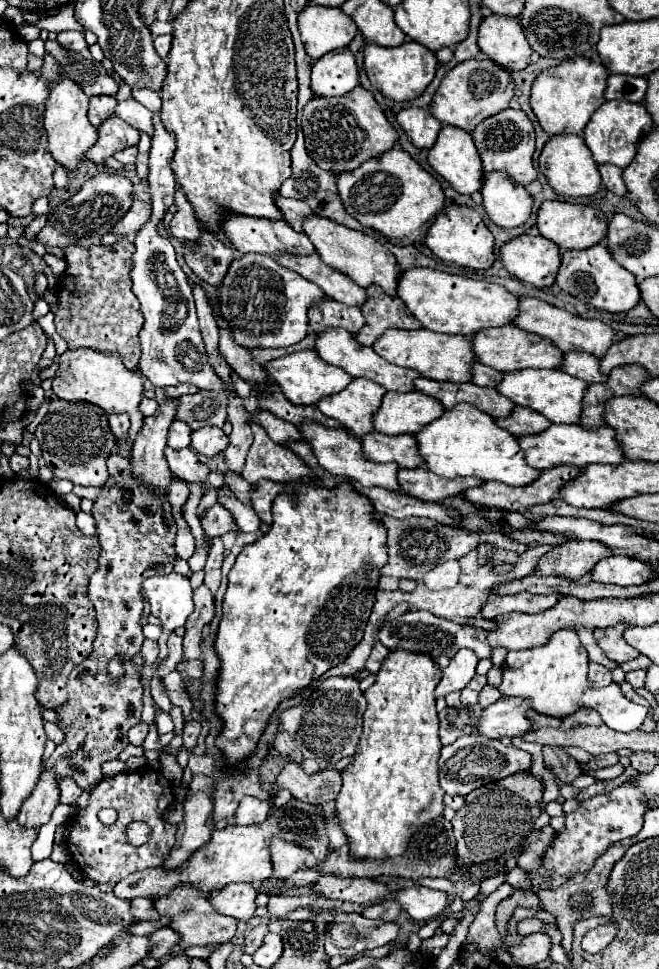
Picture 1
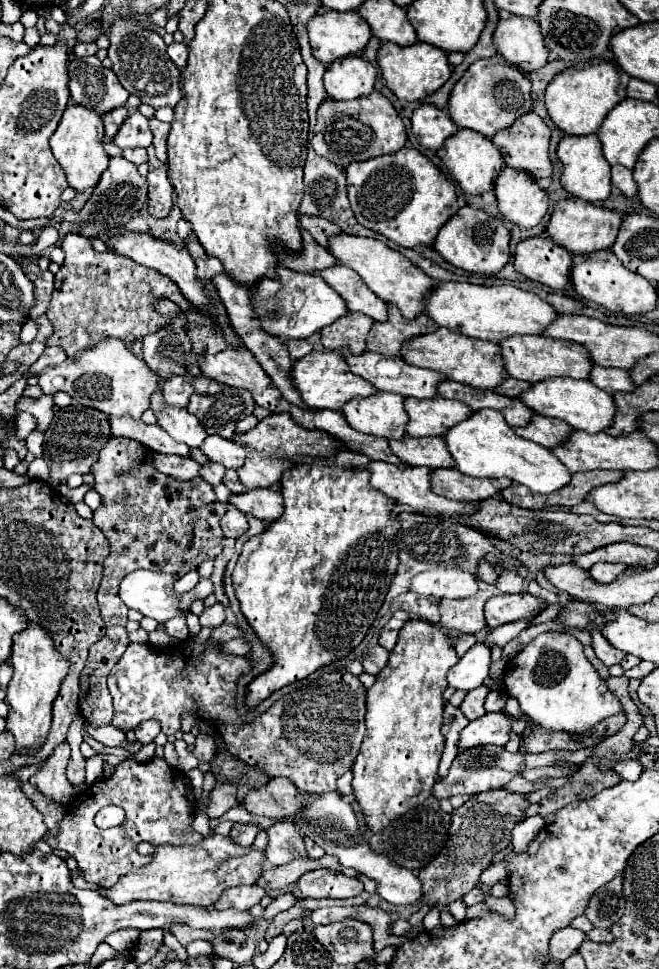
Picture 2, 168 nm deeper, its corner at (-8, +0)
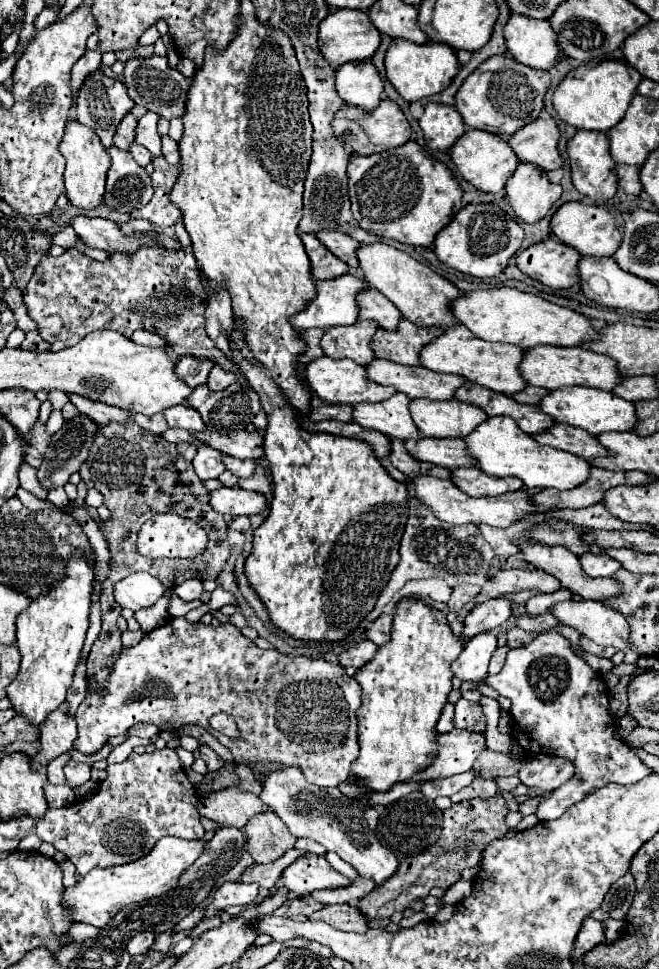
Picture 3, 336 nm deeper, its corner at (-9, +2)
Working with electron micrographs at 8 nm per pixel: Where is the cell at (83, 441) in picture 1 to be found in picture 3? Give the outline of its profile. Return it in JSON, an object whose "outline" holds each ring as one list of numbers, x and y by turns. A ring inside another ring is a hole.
{"outline":[[79,416,65,422,63,428,53,434,53,442,37,470,37,478,45,490,53,490,69,482,69,476,87,460,95,432,97,424,87,416]]}

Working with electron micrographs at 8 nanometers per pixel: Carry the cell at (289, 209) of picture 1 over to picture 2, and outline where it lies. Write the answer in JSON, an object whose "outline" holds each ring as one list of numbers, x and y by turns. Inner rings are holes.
{"outline":[[302,214,302,216,300,216,300,228,308,230,310,236,312,236,320,246,326,246,326,248,328,248,328,238,330,238,332,234,338,234,338,232,340,232,340,228,338,228,334,222,326,220,326,218,320,218,320,216,308,216,308,214]]}

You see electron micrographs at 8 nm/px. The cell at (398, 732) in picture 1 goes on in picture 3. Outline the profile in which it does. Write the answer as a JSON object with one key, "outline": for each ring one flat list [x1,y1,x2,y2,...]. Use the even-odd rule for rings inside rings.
{"outline":[[401,598,393,614,391,640,377,648,375,656,357,670,353,676,361,686,361,706,357,708,359,720,359,756,351,770,365,780,371,790,391,790,395,782,403,782,415,772,425,770,435,756,435,724,451,692,451,664,463,650,463,640,451,632,447,616,419,598]]}

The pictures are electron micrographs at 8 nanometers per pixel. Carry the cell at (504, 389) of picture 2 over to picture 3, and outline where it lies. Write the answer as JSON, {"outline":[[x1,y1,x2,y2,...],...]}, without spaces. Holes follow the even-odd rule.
{"outline":[[527,386,525,390,517,392,513,398,515,398,517,402,525,402,525,404,539,404,545,396,547,396,547,390,545,390,545,388,539,388,539,386]]}

